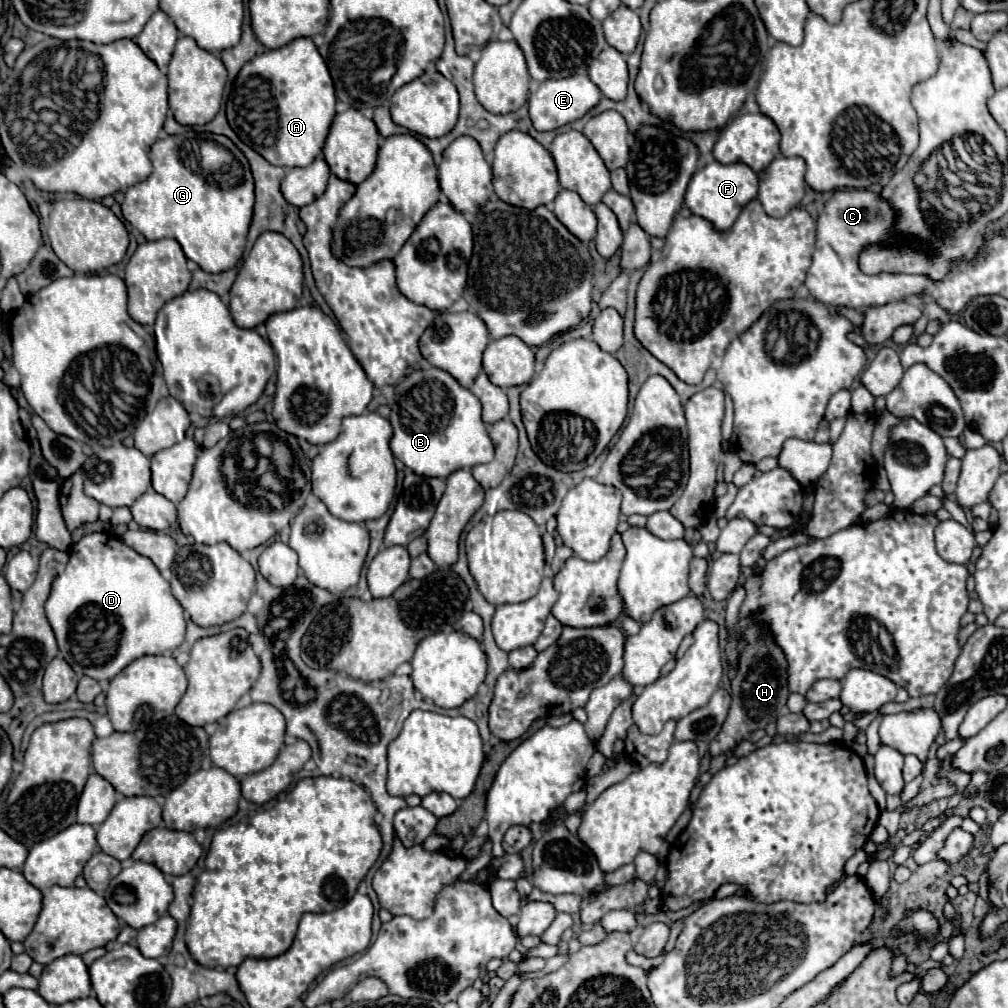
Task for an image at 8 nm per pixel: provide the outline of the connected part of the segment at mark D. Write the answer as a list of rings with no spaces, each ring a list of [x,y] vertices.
[[[96,532],[96,534],[88,534],[84,536],[78,544],[72,544],[70,550],[70,560],[68,560],[68,566],[66,570],[54,578],[52,582],[52,592],[46,600],[46,616],[50,620],[50,626],[56,634],[56,640],[58,640],[58,648],[60,648],[60,656],[72,666],[72,670],[78,674],[78,676],[90,676],[94,680],[112,680],[122,668],[126,668],[132,660],[140,658],[140,656],[146,656],[146,654],[170,654],[172,650],[176,650],[182,640],[184,640],[184,634],[186,634],[186,620],[184,620],[184,610],[180,606],[180,602],[172,596],[170,592],[170,586],[168,582],[160,576],[160,572],[156,570],[156,566],[144,558],[144,556],[138,556],[132,548],[128,548],[126,544],[122,544],[122,540],[114,534],[106,534],[106,532]]]

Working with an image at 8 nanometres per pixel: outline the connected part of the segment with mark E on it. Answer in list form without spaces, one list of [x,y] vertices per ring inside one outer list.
[[[576,74],[574,78],[560,78],[560,80],[546,80],[540,84],[540,88],[530,96],[530,120],[538,132],[556,130],[564,124],[570,124],[578,118],[582,118],[588,110],[592,110],[598,100],[602,98],[602,92],[586,74]]]

